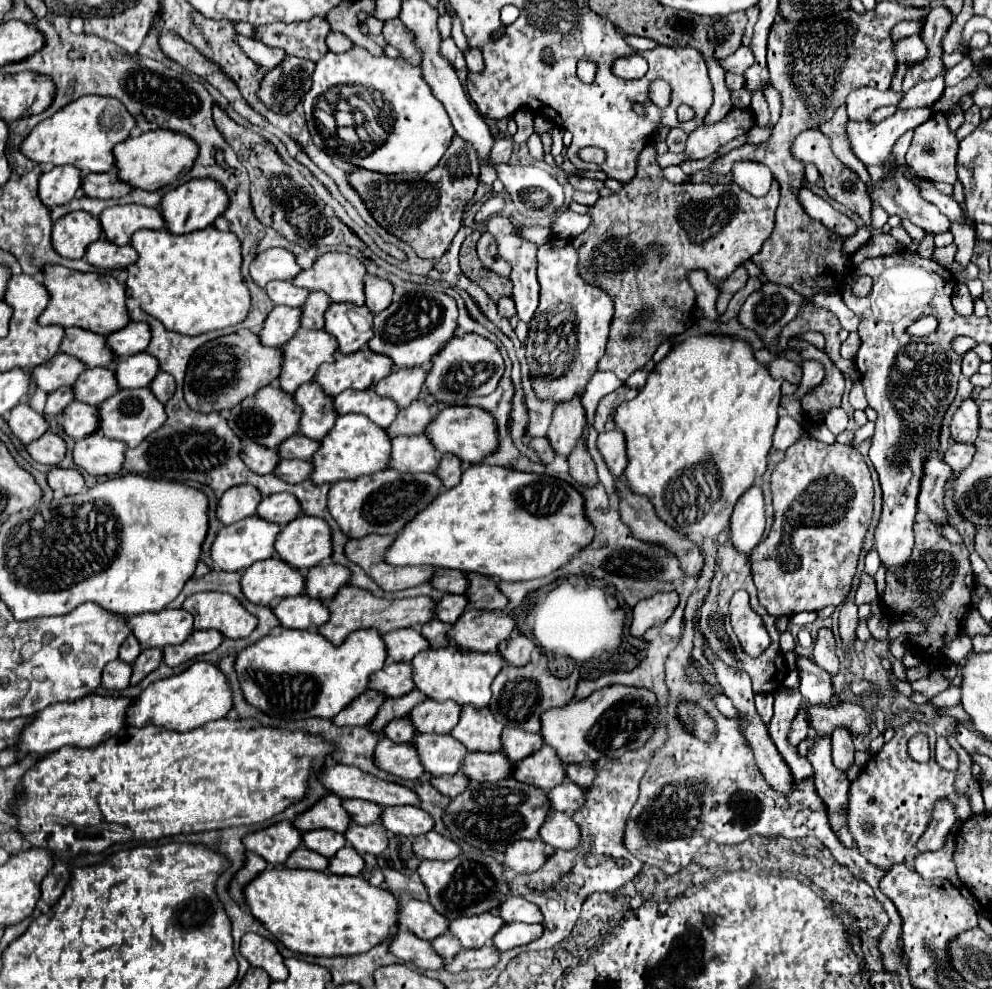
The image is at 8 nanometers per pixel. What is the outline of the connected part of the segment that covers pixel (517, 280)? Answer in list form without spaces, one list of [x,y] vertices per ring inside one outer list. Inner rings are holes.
[[[497,214],[497,216],[487,220],[487,230],[495,236],[501,258],[511,262],[511,266],[513,266],[513,274],[511,274],[511,278],[513,278],[513,302],[517,306],[519,320],[529,322],[533,318],[535,310],[537,310],[537,304],[539,304],[539,282],[537,282],[537,274],[535,274],[535,268],[537,268],[537,246],[533,242],[521,240],[515,234],[515,226],[509,222],[509,218],[505,218],[501,214]]]

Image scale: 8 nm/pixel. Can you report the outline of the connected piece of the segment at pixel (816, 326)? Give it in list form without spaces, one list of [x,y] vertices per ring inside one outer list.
[[[811,304],[803,306],[801,312],[799,312],[799,316],[783,328],[779,342],[781,342],[781,346],[785,346],[789,336],[805,334],[805,332],[809,332],[809,330],[821,332],[821,334],[825,336],[825,340],[827,340],[825,352],[829,354],[829,358],[835,362],[835,366],[837,366],[841,372],[849,374],[851,380],[857,382],[859,370],[855,368],[855,364],[853,364],[851,360],[843,360],[841,354],[839,354],[841,342],[839,342],[839,338],[837,338],[837,332],[841,330],[841,324],[839,324],[839,320],[837,320],[837,316],[835,316],[833,312],[829,312],[829,310],[825,310],[825,308],[811,306]]]

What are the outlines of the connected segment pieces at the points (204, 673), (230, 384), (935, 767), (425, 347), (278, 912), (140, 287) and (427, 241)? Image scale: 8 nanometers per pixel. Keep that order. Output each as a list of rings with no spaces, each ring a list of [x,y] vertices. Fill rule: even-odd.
[[[195,662],[185,672],[157,680],[151,686],[147,686],[139,698],[129,706],[127,710],[127,726],[143,728],[145,724],[163,726],[165,730],[185,732],[197,726],[203,726],[207,722],[213,722],[217,718],[223,718],[233,706],[231,700],[231,688],[227,686],[225,676],[221,670],[211,662]]]
[[[243,328],[229,334],[219,336],[193,352],[187,372],[185,372],[185,402],[195,412],[219,412],[229,410],[245,396],[253,396],[257,388],[269,386],[277,380],[281,372],[281,350],[263,346],[253,332],[245,332]]]
[[[907,724],[897,728],[895,736],[877,752],[869,758],[869,762],[861,768],[861,774],[857,780],[851,782],[849,790],[849,810],[847,810],[847,826],[849,832],[859,848],[859,852],[877,868],[889,870],[893,864],[901,864],[905,860],[905,854],[915,846],[919,836],[925,832],[925,828],[931,822],[933,808],[939,800],[949,800],[955,808],[955,814],[959,822],[971,816],[971,802],[963,794],[957,794],[955,788],[955,771],[941,768],[931,752],[929,762],[915,762],[909,752],[907,752],[907,742],[915,734],[927,734],[931,750],[935,748],[935,732],[927,724]],[[863,822],[875,824],[873,834],[865,834]]]
[[[417,288],[407,292],[399,302],[393,302],[387,310],[375,314],[375,336],[367,342],[375,354],[389,356],[397,368],[411,368],[431,362],[431,358],[453,338],[457,328],[457,304],[445,292],[431,288]]]
[[[267,868],[243,888],[245,904],[255,920],[259,920],[285,948],[309,956],[353,956],[367,952],[373,944],[389,940],[391,926],[397,926],[397,898],[385,888],[375,888],[361,876],[337,876],[331,872]]]
[[[213,226],[183,236],[175,236],[167,230],[139,230],[131,236],[131,246],[137,250],[139,258],[127,268],[125,284],[131,296],[141,304],[141,310],[157,318],[171,332],[199,336],[245,320],[251,306],[251,296],[241,278],[241,242],[233,236],[233,232],[221,232]]]
[[[455,134],[445,156],[427,174],[385,176],[381,172],[353,168],[347,172],[347,182],[361,196],[381,228],[409,244],[419,258],[437,260],[449,248],[453,236],[461,228],[465,206],[473,200],[479,184],[479,156],[469,142]]]

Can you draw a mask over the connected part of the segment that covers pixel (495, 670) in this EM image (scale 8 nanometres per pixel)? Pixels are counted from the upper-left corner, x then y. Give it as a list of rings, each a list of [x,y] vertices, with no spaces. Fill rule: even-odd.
[[[453,646],[439,650],[423,650],[411,660],[413,682],[419,692],[435,702],[453,700],[457,704],[473,704],[475,708],[485,708],[491,700],[491,682],[501,672],[503,660],[499,654],[483,652],[461,652]]]

